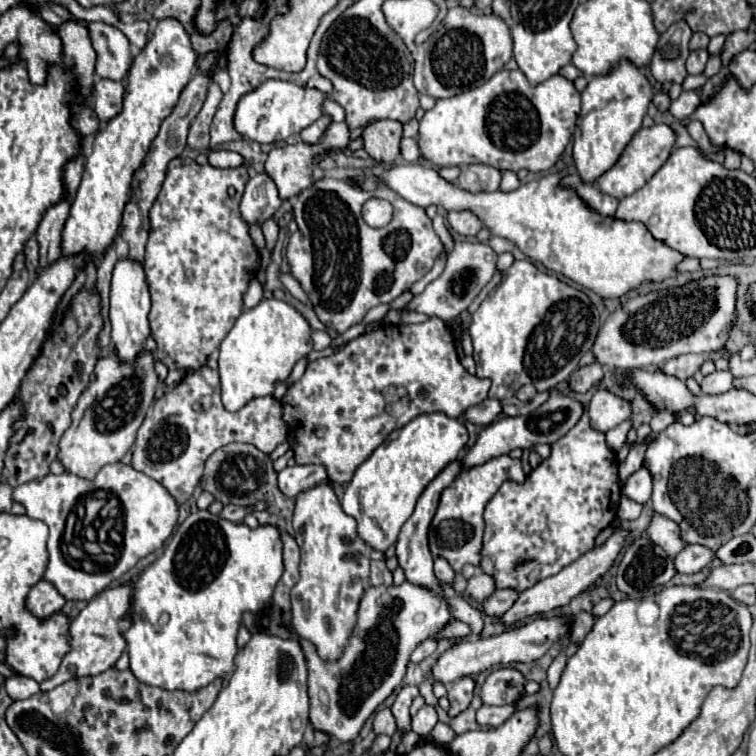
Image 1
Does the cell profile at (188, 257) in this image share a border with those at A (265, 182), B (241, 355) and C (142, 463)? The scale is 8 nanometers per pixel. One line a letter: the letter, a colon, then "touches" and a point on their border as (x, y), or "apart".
A: touches (240, 202)
B: touches (229, 330)
C: touches (196, 371)

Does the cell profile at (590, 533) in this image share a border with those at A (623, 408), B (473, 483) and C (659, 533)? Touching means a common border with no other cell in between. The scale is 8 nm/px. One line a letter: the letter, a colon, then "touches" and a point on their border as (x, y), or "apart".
A: touches (592, 424)
B: touches (483, 514)
C: apart

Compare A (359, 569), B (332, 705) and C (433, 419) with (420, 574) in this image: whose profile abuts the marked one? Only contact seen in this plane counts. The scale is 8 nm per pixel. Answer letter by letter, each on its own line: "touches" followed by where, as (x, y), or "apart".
A: apart
B: touches (423, 586)
C: touches (420, 495)

